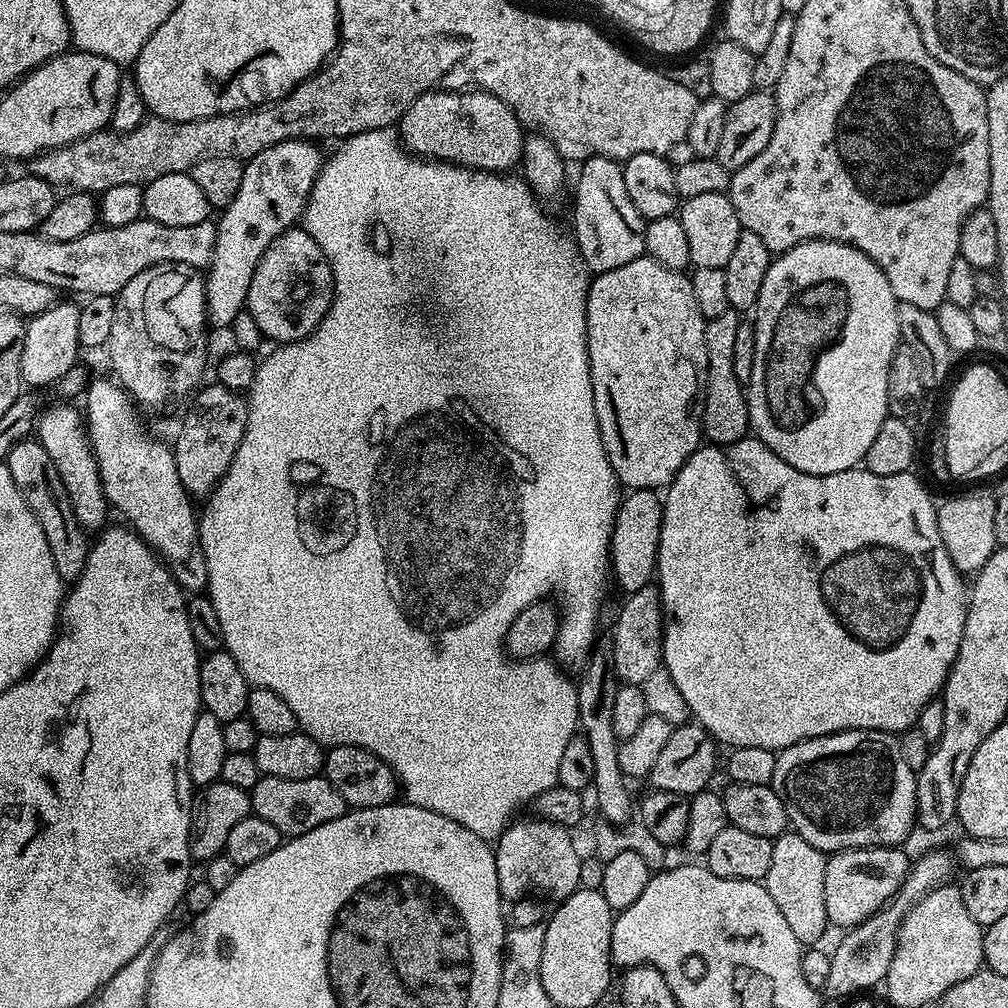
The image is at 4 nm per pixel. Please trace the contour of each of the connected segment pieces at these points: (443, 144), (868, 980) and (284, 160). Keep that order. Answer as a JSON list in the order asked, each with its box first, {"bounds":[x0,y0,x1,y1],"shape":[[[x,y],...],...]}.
[{"bounds":[398,90,526,174],"shape":[[[475,90],[476,92],[440,91],[424,92],[400,117],[398,135],[409,152],[429,160],[458,164],[462,168],[476,168],[479,172],[504,174],[519,165],[526,132],[520,119],[513,114],[510,106],[506,106],[506,102],[502,102],[497,96],[491,96],[483,90]]]},{"bounds":[825,850,954,998],"shape":[[[934,850],[911,863],[903,886],[888,903],[884,904],[870,918],[849,929],[836,950],[831,955],[830,976],[825,989],[836,998],[848,998],[870,990],[868,988],[880,983],[887,977],[894,950],[896,949],[896,932],[901,926],[910,908],[920,901],[930,890],[947,883],[952,872],[954,860],[951,853]]]},{"bounds":[203,140,322,328],"shape":[[[287,140],[262,150],[262,154],[244,164],[242,186],[238,186],[238,194],[234,194],[234,200],[219,213],[220,220],[215,221],[214,254],[203,277],[204,296],[208,300],[207,315],[210,317],[211,327],[212,324],[216,328],[222,327],[223,324],[224,327],[231,326],[238,313],[245,311],[250,278],[254,276],[254,269],[258,266],[260,256],[270,246],[270,242],[278,238],[278,234],[293,227],[303,217],[304,208],[308,204],[308,195],[322,163],[322,155],[320,156],[316,148],[319,147],[310,140]]]}]

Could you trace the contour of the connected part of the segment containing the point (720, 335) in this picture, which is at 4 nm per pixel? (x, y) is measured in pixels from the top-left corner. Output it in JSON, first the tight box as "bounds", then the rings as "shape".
{"bounds":[702,310,750,444],"shape":[[[729,310],[704,325],[706,379],[702,384],[702,436],[713,444],[733,444],[750,432],[746,388],[734,378],[734,341],[741,323],[741,313]]]}

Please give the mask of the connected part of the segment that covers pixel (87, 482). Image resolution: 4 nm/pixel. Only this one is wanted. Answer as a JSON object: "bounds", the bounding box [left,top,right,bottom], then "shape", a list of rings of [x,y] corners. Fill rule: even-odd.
{"bounds":[34,403,110,534],"shape":[[[60,403],[64,404],[52,404],[45,412],[43,409],[39,413],[34,424],[34,436],[40,441],[46,454],[50,454],[50,462],[54,462],[58,478],[62,478],[62,486],[66,488],[66,494],[70,498],[74,518],[85,533],[96,534],[109,523],[110,505],[102,490],[96,456],[92,452],[92,445],[88,442],[85,417],[77,405],[77,409],[72,405],[75,403]]]}

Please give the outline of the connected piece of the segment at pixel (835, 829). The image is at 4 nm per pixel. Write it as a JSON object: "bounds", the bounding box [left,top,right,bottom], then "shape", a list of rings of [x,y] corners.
{"bounds":[771,728,918,854],"shape":[[[859,728],[858,730],[835,732],[829,736],[815,736],[783,749],[776,757],[771,785],[778,794],[778,798],[782,798],[782,802],[786,806],[789,825],[802,838],[806,838],[806,842],[810,842],[810,846],[814,846],[819,852],[825,854],[841,852],[847,848],[890,848],[903,845],[905,843],[903,840],[911,834],[912,827],[915,829],[918,824],[916,819],[916,773],[910,770],[910,766],[906,766],[902,754],[898,754],[896,742],[897,737],[893,733],[876,732],[872,728]]]}

